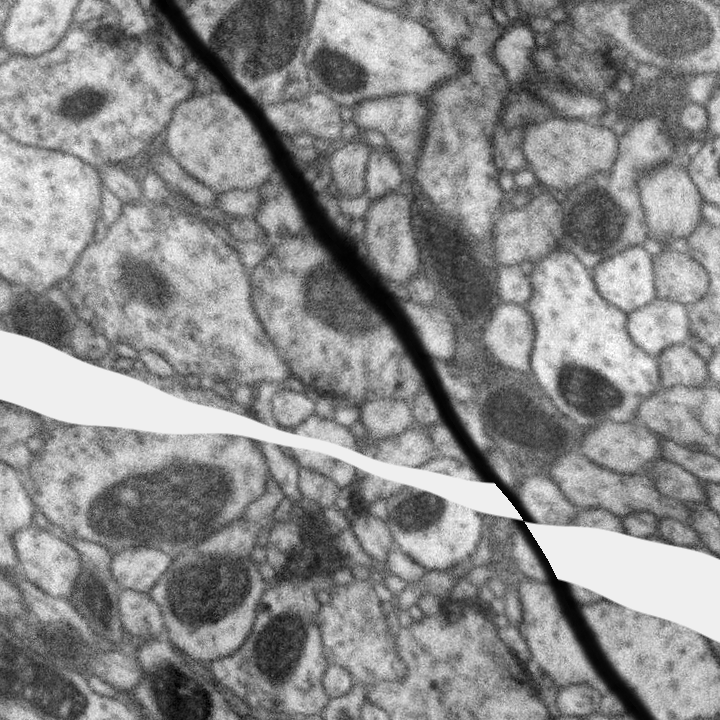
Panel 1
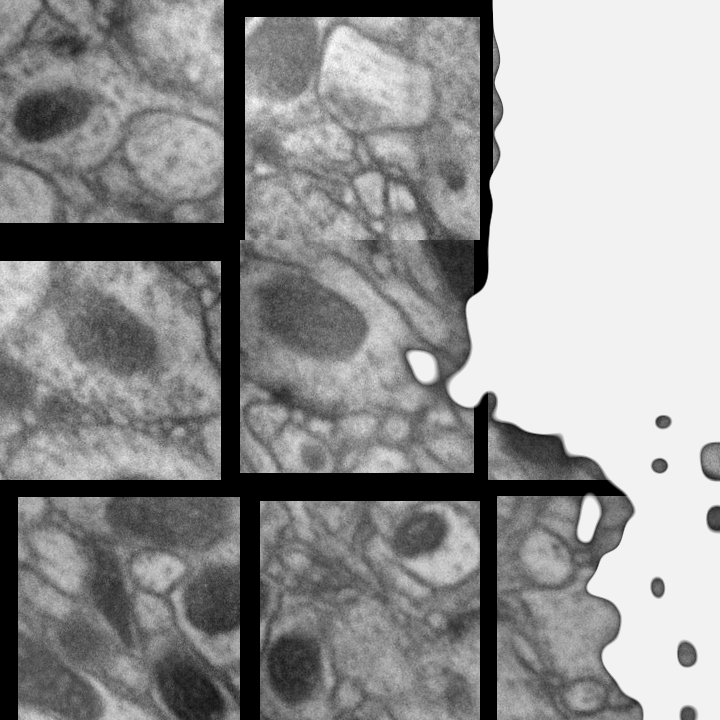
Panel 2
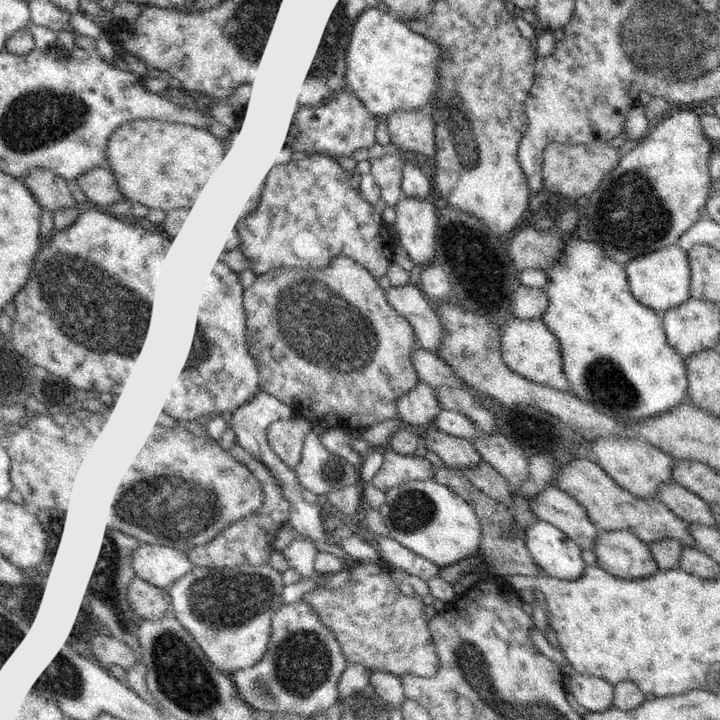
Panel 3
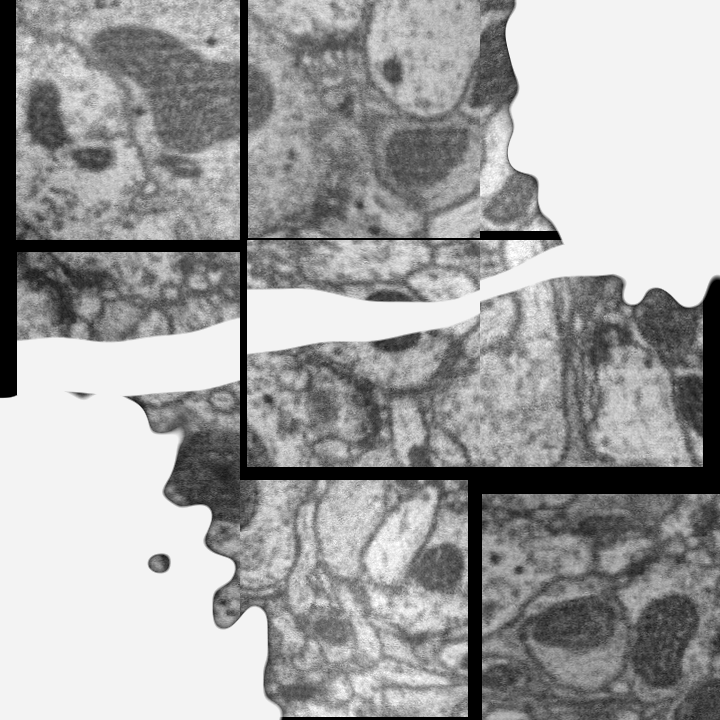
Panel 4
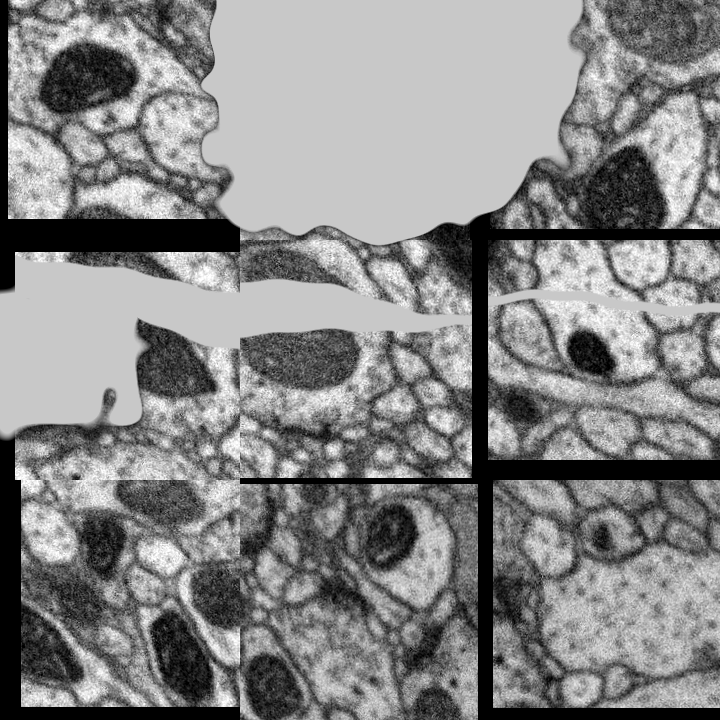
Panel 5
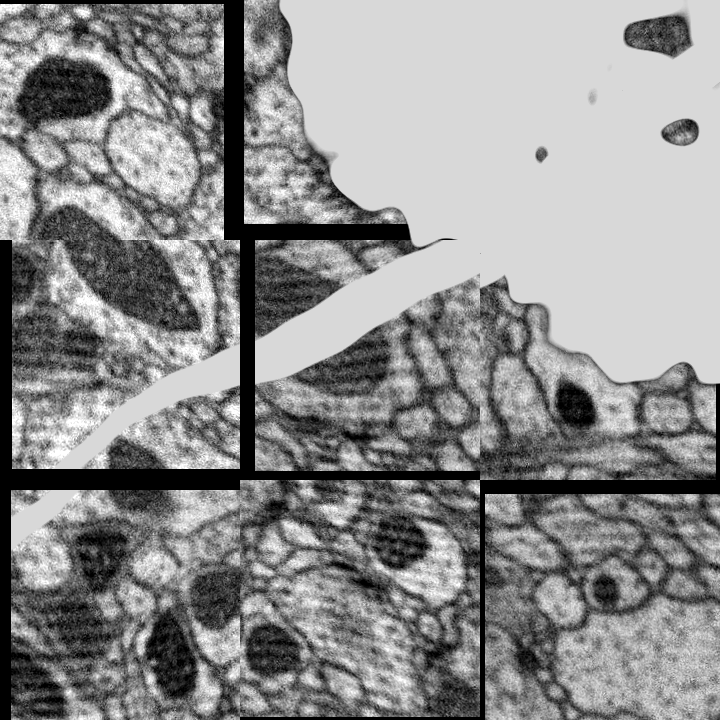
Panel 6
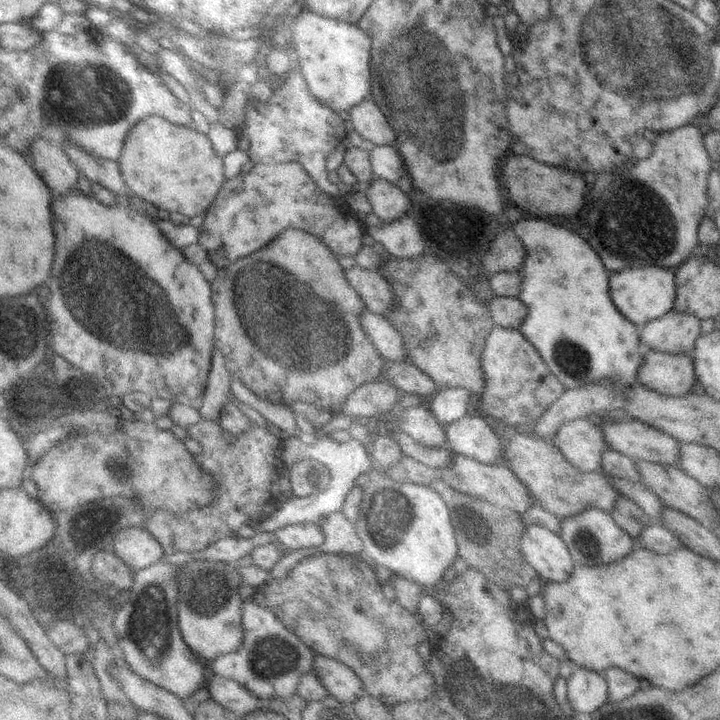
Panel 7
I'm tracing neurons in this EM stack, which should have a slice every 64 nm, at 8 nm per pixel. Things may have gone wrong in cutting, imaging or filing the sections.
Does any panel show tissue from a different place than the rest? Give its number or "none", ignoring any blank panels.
4

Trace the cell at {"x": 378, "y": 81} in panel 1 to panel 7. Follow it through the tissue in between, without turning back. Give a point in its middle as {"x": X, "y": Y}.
{"x": 337, "y": 60}

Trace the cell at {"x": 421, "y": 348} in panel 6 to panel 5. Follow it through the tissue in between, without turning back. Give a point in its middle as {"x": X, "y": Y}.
{"x": 412, "y": 369}

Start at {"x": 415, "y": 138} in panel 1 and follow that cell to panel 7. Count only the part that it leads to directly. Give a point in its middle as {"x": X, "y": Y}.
{"x": 367, "y": 118}

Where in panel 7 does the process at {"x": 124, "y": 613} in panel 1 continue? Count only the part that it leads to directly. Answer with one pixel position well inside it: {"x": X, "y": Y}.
{"x": 108, "y": 567}

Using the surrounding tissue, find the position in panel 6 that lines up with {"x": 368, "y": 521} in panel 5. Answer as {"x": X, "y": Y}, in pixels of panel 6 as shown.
{"x": 380, "y": 524}

